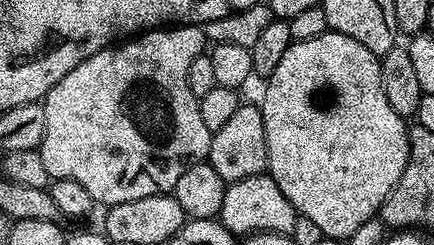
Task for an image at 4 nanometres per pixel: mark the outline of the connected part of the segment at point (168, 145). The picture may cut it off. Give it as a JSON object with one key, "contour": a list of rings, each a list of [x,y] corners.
{"contour":[[[165,25],[159,29],[145,31],[135,37],[129,37],[123,41],[117,42],[111,47],[103,47],[98,53],[86,57],[82,65],[74,65],[54,89],[45,95],[42,100],[42,106],[46,113],[46,133],[42,137],[38,148],[42,162],[46,164],[46,173],[49,180],[65,179],[66,181],[78,181],[78,185],[86,188],[86,193],[90,193],[93,204],[107,205],[113,207],[122,201],[138,201],[138,197],[154,197],[155,195],[166,195],[175,192],[178,185],[178,177],[186,173],[188,167],[193,167],[195,163],[202,163],[207,160],[208,150],[212,144],[212,133],[206,129],[202,121],[200,112],[200,100],[190,93],[190,65],[194,57],[205,54],[206,40],[204,37],[204,28],[200,25]]]}

